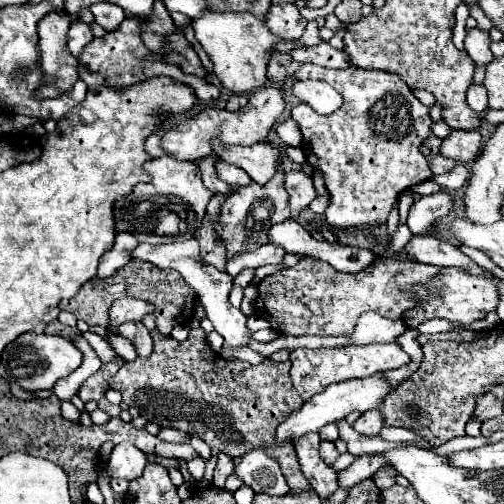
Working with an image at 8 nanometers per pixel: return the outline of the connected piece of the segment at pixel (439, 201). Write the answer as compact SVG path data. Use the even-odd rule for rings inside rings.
M447 192L421 196L409 210L407 226L413 234L427 234L435 222L445 218L453 208L453 200Z

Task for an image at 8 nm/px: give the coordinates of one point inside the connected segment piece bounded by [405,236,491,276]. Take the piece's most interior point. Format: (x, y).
(427, 249)

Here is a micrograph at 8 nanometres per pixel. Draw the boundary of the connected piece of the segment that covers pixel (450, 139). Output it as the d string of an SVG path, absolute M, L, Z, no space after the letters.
M453 130L441 144L441 152L455 162L469 162L475 160L483 152L483 136L479 130Z

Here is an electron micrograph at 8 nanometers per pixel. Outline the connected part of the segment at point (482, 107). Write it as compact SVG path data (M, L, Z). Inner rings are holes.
M471 84L471 88L467 90L467 104L473 112L477 112L481 116L487 110L487 90L485 90L485 86Z

